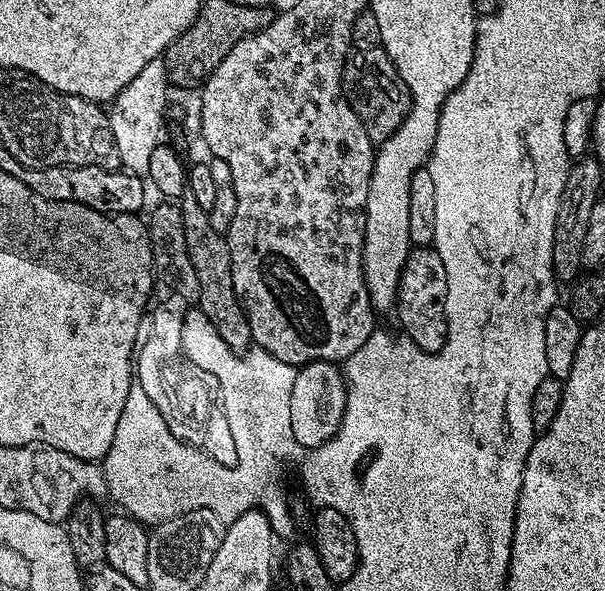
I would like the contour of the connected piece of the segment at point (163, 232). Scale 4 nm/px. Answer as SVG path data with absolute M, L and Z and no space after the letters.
M163 201L160 204L160 207L152 213L151 219L149 218L155 280L151 286L149 300L151 327L146 332L151 338L151 343L147 343L147 351L142 352L143 359L171 359L171 355L175 355L175 347L179 347L181 338L179 326L185 325L185 317L199 301L197 269L193 269L193 261L189 261L189 249L185 245L182 206L171 201Z

